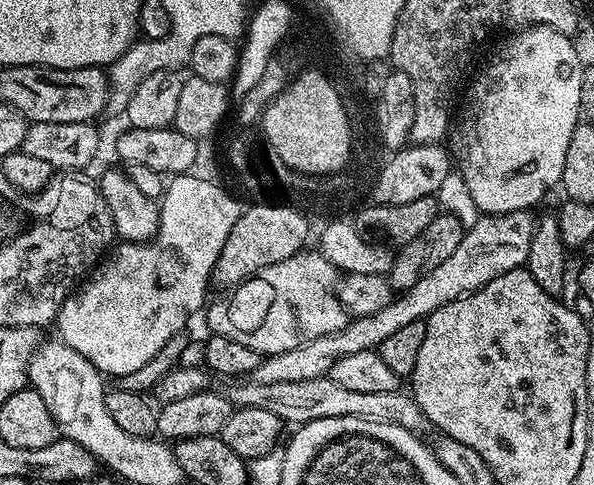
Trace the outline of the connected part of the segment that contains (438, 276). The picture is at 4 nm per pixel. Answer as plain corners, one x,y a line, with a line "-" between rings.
530,211
510,212
500,216
480,215
474,225
463,233
457,250
453,250
450,258
445,258
441,266
429,270
421,282
411,288
402,289
389,306
381,306
373,314
365,314
348,319
344,328
328,336
313,338
299,348
285,350
276,356
260,359
253,378
257,382
305,382
305,378
321,378
328,375
337,358
345,358
345,354
361,354
361,350
375,350
385,338
389,338
401,330
409,322
426,320
433,310
441,310
445,302
453,302
462,296
468,296
481,286
493,282
493,278
501,278
501,274
511,272
514,268
522,268
527,263
529,242
533,240
535,220

